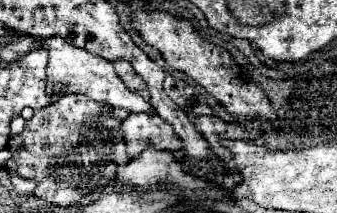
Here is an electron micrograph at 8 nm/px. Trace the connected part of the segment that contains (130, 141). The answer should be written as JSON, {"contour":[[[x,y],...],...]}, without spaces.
{"contour":[[[130,114],[122,122],[122,132],[126,140],[128,158],[138,156],[150,144],[158,150],[168,150],[168,152],[176,152],[182,148],[180,138],[174,132],[174,128],[166,124],[160,116]]]}

